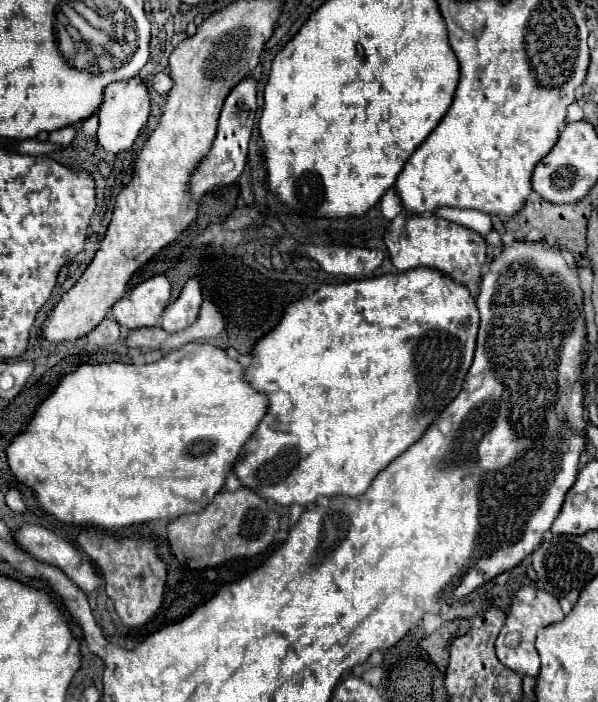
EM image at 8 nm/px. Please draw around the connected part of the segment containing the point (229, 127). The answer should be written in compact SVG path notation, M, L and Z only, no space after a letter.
M246 77L228 93L218 119L218 133L212 143L212 149L206 155L206 161L200 163L198 171L190 179L192 199L198 201L200 195L210 191L214 185L232 185L238 179L238 175L244 171L248 157L248 141L256 117L256 89L258 89L258 81L254 77Z

